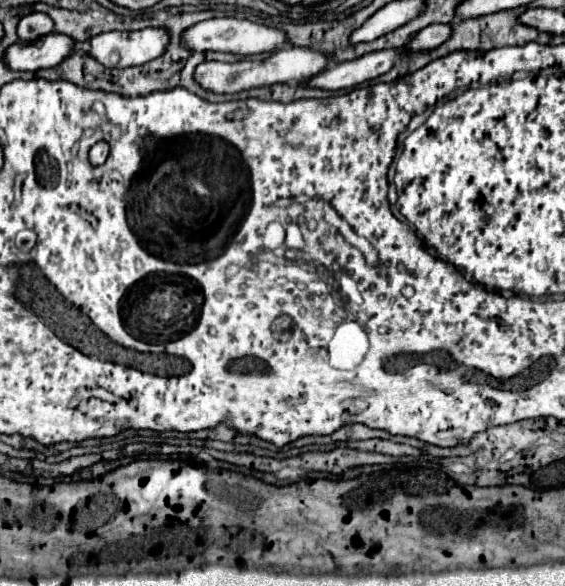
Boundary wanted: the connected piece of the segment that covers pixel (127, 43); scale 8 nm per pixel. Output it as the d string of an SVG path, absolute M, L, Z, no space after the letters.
M143 28L137 32L107 32L91 38L91 56L107 68L141 66L159 58L169 44L169 30Z

